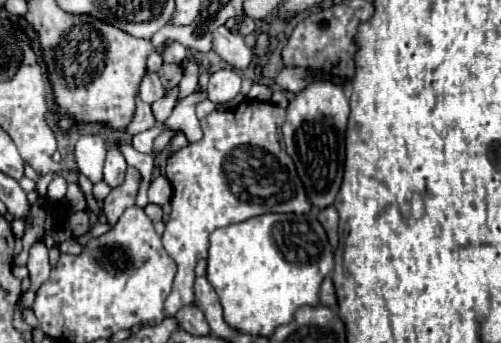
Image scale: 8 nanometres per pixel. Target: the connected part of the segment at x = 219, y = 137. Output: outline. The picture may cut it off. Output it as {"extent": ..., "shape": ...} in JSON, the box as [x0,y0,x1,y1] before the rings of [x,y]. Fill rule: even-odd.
{"extent":[163,100,313,318],"shape":[[[243,100],[227,112],[211,112],[209,116],[205,116],[201,120],[203,138],[167,156],[165,176],[173,186],[173,210],[163,232],[163,248],[177,262],[177,276],[171,294],[163,304],[165,318],[175,316],[181,306],[193,304],[193,268],[199,258],[207,258],[209,234],[215,228],[243,222],[259,214],[303,214],[313,208],[297,176],[295,164],[283,150],[283,136],[279,128],[283,120],[285,110],[281,106],[257,100]],[[289,178],[293,178],[293,198]],[[231,186],[245,188],[245,192],[237,196],[233,194]]]}

